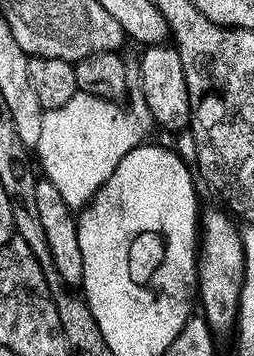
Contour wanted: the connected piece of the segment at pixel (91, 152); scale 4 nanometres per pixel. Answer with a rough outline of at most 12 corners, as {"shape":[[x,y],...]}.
{"shape":[[98,93],[44,110],[42,174],[86,207],[154,119]]}

